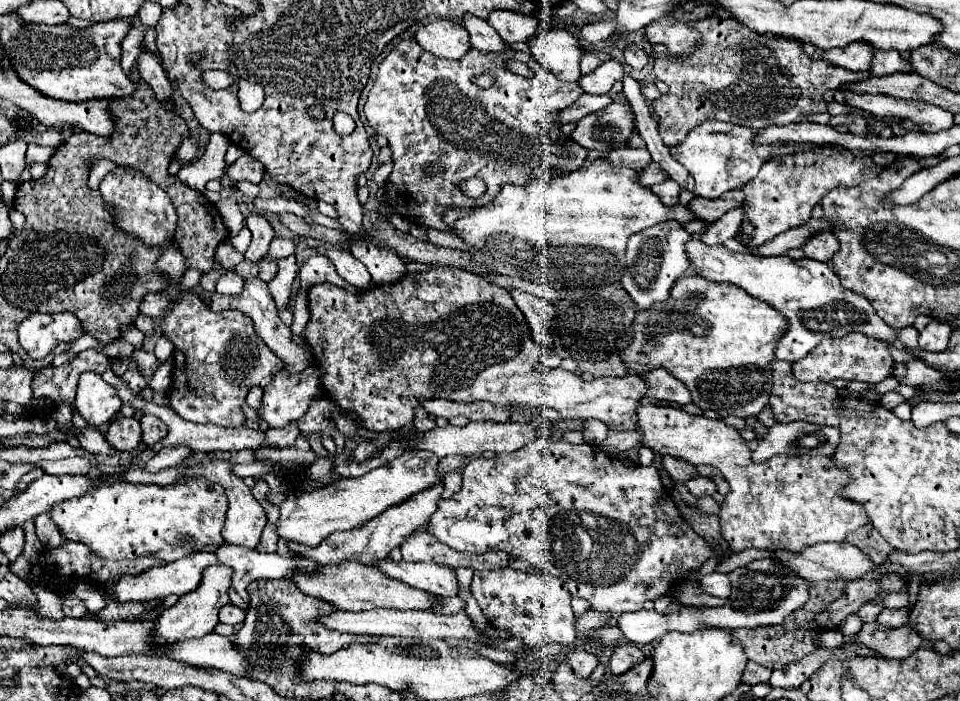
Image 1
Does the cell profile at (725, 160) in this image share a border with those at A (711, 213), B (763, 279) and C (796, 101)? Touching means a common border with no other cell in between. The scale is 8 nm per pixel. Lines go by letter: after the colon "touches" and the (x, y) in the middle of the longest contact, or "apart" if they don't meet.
A: touches (718, 196)
B: apart
C: touches (717, 120)

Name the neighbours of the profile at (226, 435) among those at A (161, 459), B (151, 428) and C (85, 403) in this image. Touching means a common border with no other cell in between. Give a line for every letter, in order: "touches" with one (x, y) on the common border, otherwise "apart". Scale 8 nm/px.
A: touches (176, 444)
B: touches (163, 423)
C: touches (113, 387)

